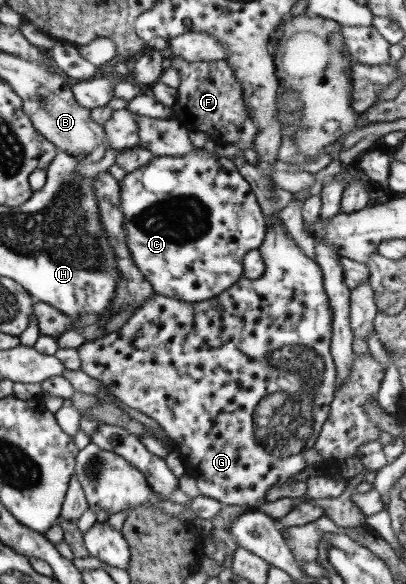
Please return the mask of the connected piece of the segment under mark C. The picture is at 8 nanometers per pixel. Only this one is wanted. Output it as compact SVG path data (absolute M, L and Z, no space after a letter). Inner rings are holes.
M197 149L183 156L157 156L155 155L145 166L129 171L120 184L121 212L124 218L124 229L127 234L127 249L129 249L135 266L141 274L151 282L154 292L182 300L183 302L201 302L218 296L233 286L239 278L243 277L243 259L247 251L259 249L266 236L265 217L257 203L255 193L251 190L249 182L239 173L233 161L227 157L219 157L213 151Z

